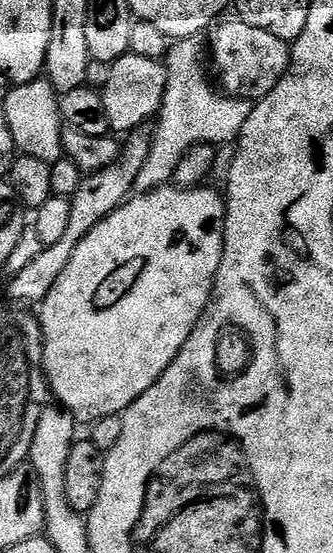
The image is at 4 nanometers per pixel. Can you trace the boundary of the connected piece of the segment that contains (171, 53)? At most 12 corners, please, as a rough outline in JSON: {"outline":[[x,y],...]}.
{"outline":[[178,40],[137,193],[165,187],[196,144],[233,143],[249,101],[214,87],[206,48]]}

